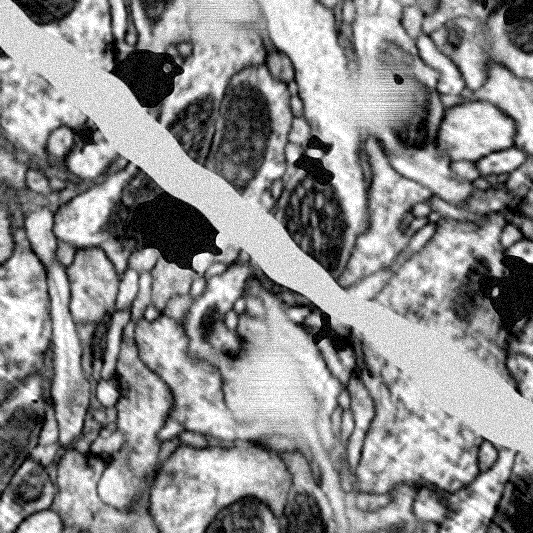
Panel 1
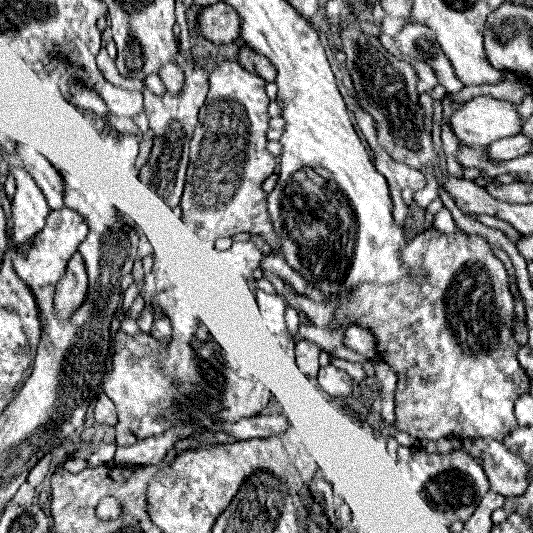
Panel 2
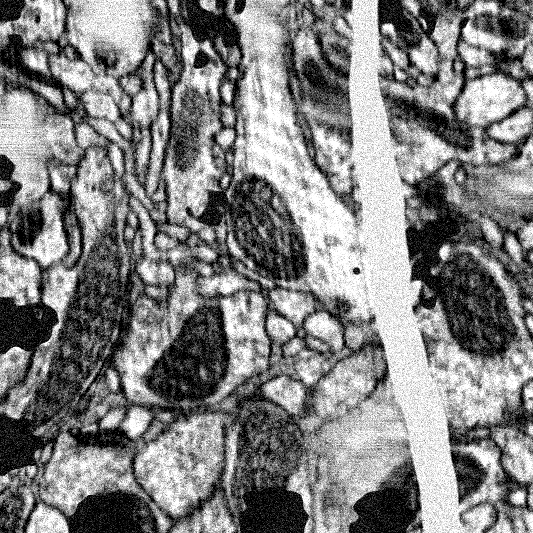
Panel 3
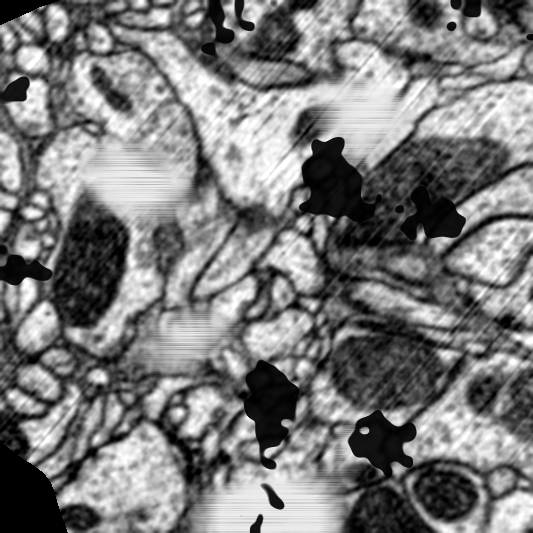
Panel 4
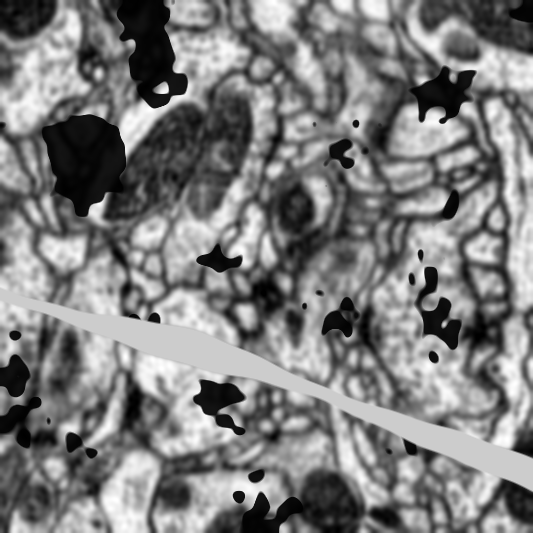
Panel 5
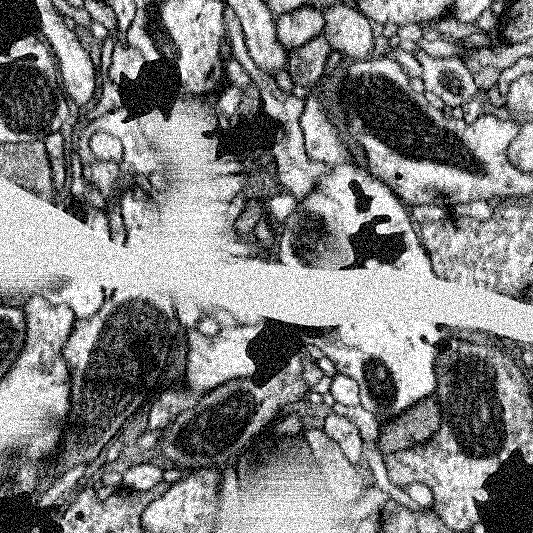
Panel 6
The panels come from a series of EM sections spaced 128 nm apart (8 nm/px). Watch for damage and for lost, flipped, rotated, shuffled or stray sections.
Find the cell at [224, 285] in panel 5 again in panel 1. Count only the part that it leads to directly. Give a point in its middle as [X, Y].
[176, 309]

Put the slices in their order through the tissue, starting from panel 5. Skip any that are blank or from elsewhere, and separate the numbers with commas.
5, 1, 2, 3, 6, 4

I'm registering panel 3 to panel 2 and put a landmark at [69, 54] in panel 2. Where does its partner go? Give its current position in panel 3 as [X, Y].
[29, 61]

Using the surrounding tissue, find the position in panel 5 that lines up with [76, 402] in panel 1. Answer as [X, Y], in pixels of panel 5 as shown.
[76, 426]

